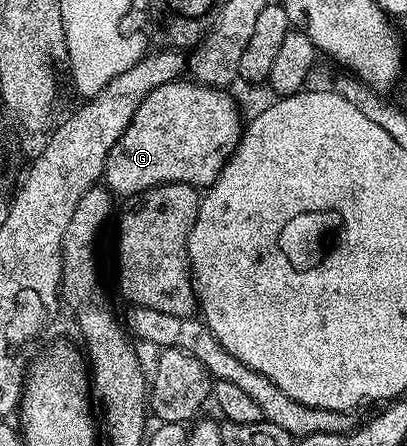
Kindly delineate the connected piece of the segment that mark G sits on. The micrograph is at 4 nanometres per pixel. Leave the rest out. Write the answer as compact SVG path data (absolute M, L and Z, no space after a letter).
M191 78L157 86L157 90L137 106L133 122L129 122L107 156L106 187L116 197L135 198L158 184L214 184L227 159L235 153L245 127L244 121L239 121L239 108L229 93L197 84Z

